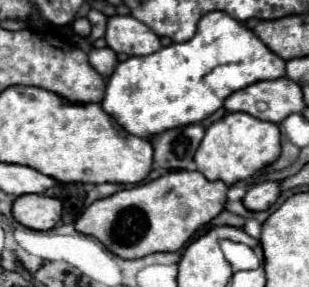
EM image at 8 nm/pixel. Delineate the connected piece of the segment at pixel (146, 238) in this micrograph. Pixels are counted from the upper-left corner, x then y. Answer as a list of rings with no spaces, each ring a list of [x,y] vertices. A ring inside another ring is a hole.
[[[170,170],[159,179],[141,183],[131,189],[121,189],[111,197],[95,201],[75,221],[75,229],[79,233],[99,239],[111,253],[123,259],[139,259],[159,251],[161,253],[179,251],[203,225],[207,225],[213,217],[217,217],[225,209],[225,201],[227,201],[227,185],[223,181],[209,181],[199,171]]]

